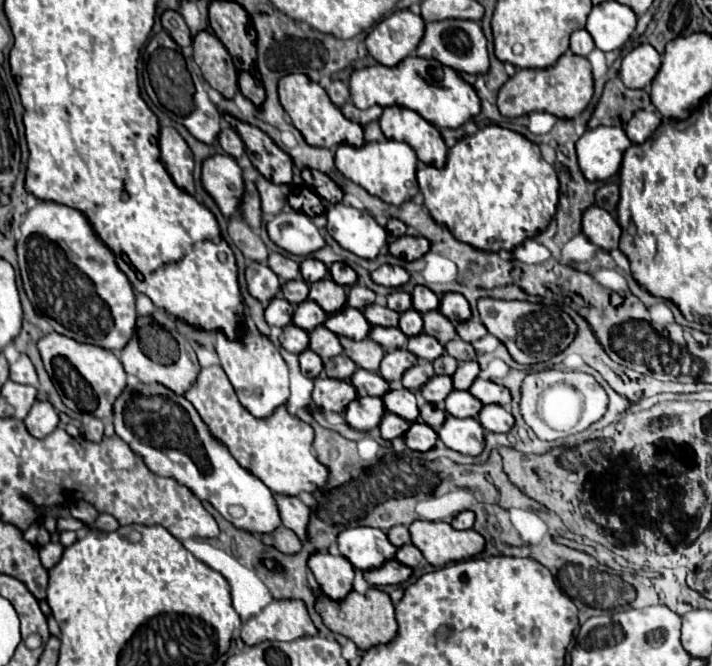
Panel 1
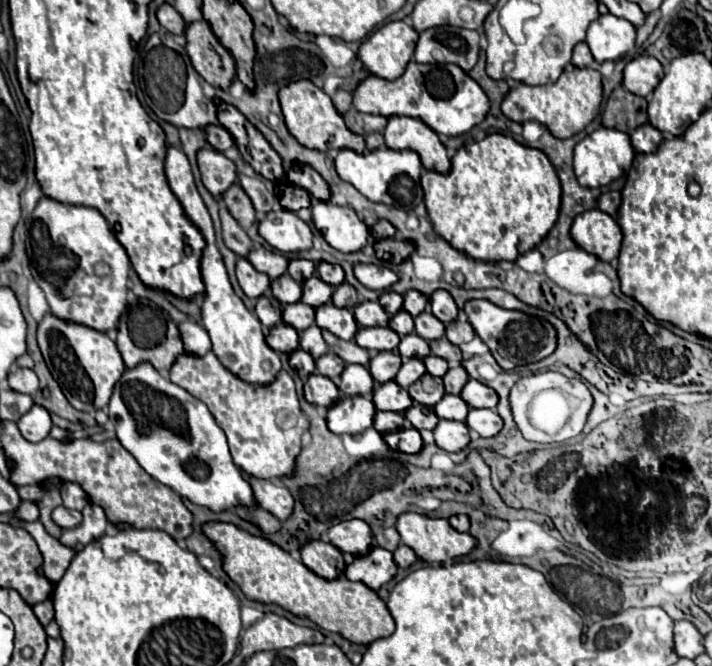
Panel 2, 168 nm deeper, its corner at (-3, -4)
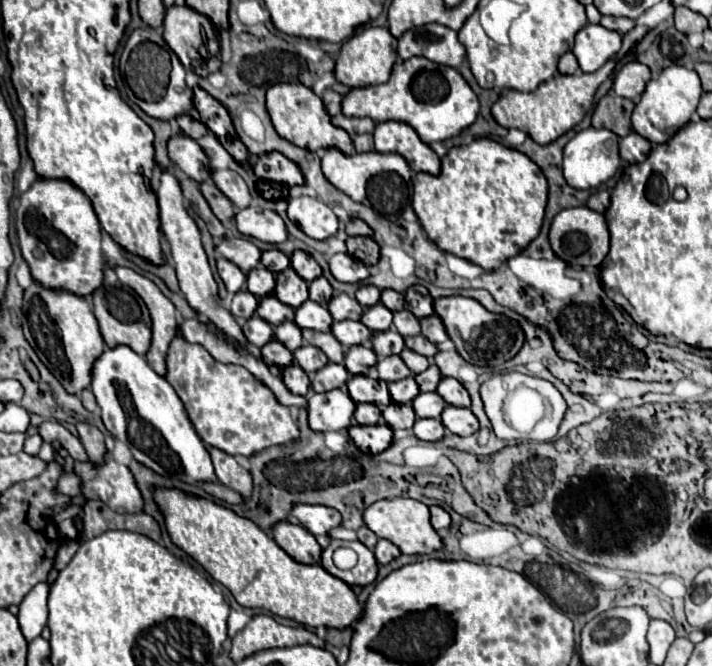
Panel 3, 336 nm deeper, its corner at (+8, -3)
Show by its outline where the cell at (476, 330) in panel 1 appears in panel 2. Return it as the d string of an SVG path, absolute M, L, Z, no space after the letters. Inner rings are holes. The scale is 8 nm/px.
M460 310L458 318L446 327L446 337L452 344L459 346L462 342L470 342L476 338L475 331L468 322L466 315Z

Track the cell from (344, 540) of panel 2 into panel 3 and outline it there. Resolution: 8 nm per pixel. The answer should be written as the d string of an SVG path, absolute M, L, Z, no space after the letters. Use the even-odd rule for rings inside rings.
M293 505L291 515L313 535L327 535L329 529L339 527L341 523L341 515L337 513L337 509L325 505Z

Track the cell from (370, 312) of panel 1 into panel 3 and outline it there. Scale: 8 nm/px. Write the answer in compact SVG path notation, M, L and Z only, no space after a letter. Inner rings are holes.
M335 293L329 303L327 303L329 313L333 315L335 321L343 321L343 319L351 319L351 321L359 321L363 315L363 307L349 297L347 293Z

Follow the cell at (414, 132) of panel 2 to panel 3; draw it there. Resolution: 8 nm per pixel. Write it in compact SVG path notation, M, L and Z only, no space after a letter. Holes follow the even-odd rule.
M399 121L377 123L375 131L375 149L379 153L399 153L411 171L423 171L429 175L439 175L441 163L437 153L425 145L413 127Z

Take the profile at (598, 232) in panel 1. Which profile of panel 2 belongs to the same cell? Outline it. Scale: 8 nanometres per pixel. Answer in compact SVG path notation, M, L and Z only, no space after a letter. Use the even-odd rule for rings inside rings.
M598 208L578 214L574 218L570 234L580 248L604 262L610 262L620 252L622 230L612 216Z

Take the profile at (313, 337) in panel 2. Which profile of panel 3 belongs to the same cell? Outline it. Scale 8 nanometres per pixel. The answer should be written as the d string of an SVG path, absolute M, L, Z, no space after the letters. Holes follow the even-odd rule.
M283 321L281 325L277 325L275 331L273 331L273 335L275 335L275 339L277 339L279 343L283 343L289 351L295 351L295 349L299 349L299 347L303 345L301 329L299 329L293 321Z

